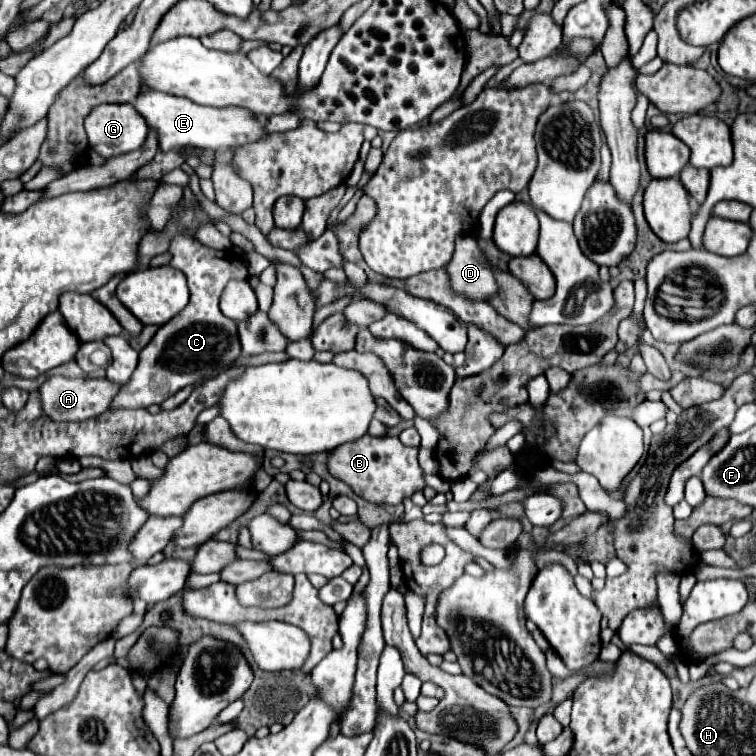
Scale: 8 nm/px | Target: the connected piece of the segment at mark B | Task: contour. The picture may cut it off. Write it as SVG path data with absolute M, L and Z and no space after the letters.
M364 435L358 441L344 443L330 451L328 471L332 477L350 485L358 497L376 505L400 505L404 499L426 487L424 473L418 465L418 449L402 445L398 437L376 439Z

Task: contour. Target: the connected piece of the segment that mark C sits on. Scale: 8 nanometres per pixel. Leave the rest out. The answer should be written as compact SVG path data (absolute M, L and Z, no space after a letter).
M174 237L168 253L172 255L170 265L180 269L188 279L190 303L174 319L164 323L152 341L140 351L140 361L134 375L130 377L128 385L124 385L114 397L110 409L138 409L162 403L182 387L198 383L198 379L202 379L206 373L234 365L242 355L238 325L236 321L222 315L218 301L228 281L248 279L248 267L244 259L240 259L240 255L234 251L210 249L194 237Z

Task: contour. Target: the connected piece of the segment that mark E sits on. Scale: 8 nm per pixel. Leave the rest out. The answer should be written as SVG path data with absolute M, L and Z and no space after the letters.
M144 91L136 97L136 109L146 119L146 123L160 135L160 151L168 153L182 145L194 145L200 149L230 149L254 143L268 135L266 117L260 117L242 107L204 107L196 105L184 97L172 97L160 91Z

